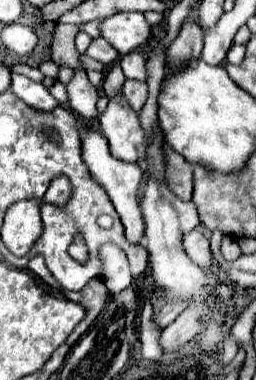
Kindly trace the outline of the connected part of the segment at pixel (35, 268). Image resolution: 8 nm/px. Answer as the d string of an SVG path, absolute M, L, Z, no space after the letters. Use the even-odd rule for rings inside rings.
M42 255L32 257L32 259L30 259L30 263L28 263L28 269L30 269L34 275L38 275L44 283L50 283L50 285L54 287L56 279L54 279L54 277L50 275L50 271L46 269L46 265L44 265L44 257L42 257Z

